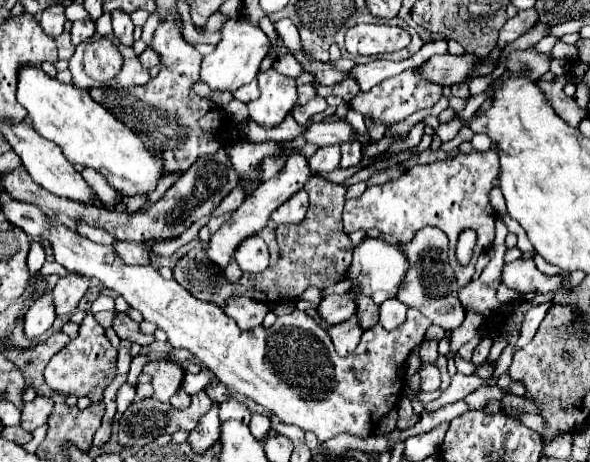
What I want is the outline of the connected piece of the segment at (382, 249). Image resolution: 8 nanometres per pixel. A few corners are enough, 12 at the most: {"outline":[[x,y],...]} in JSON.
{"outline":[[366,237],[346,277],[376,305],[396,297],[408,261]]}

